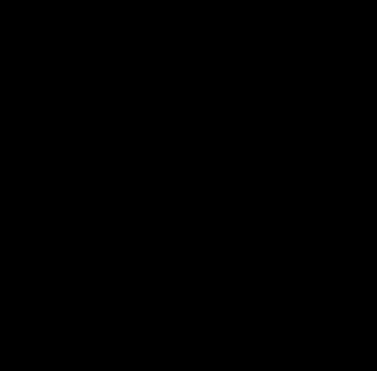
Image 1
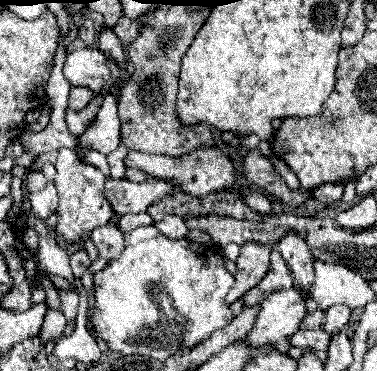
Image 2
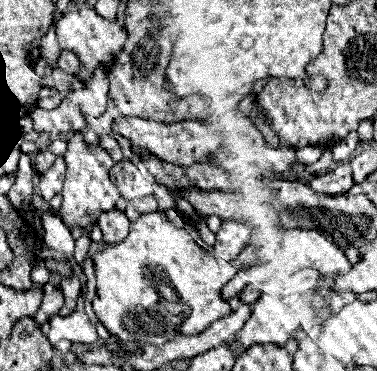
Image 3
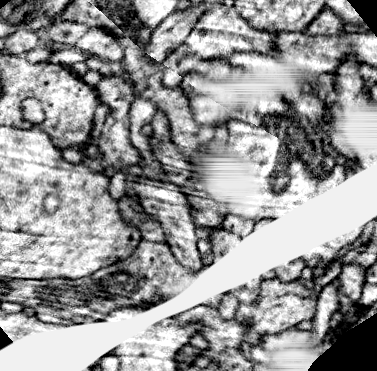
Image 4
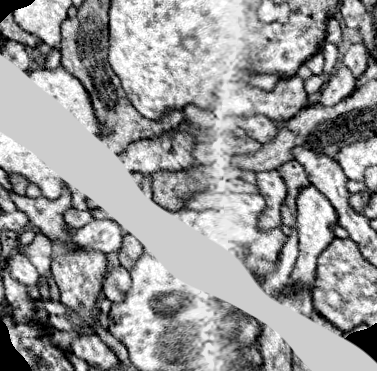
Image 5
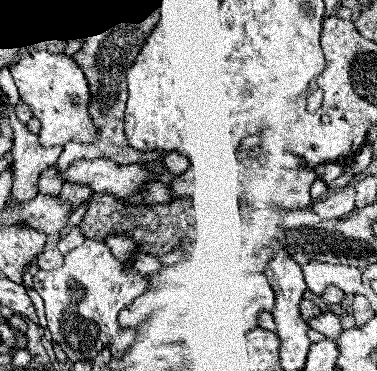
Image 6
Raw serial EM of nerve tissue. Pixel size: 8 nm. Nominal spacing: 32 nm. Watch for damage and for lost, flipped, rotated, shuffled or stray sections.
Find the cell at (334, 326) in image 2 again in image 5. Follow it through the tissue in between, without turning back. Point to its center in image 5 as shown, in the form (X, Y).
(376, 176)

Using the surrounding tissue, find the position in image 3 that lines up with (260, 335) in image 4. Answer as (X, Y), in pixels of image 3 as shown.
(73, 159)

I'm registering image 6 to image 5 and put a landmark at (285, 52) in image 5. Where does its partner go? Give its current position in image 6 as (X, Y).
(314, 146)

